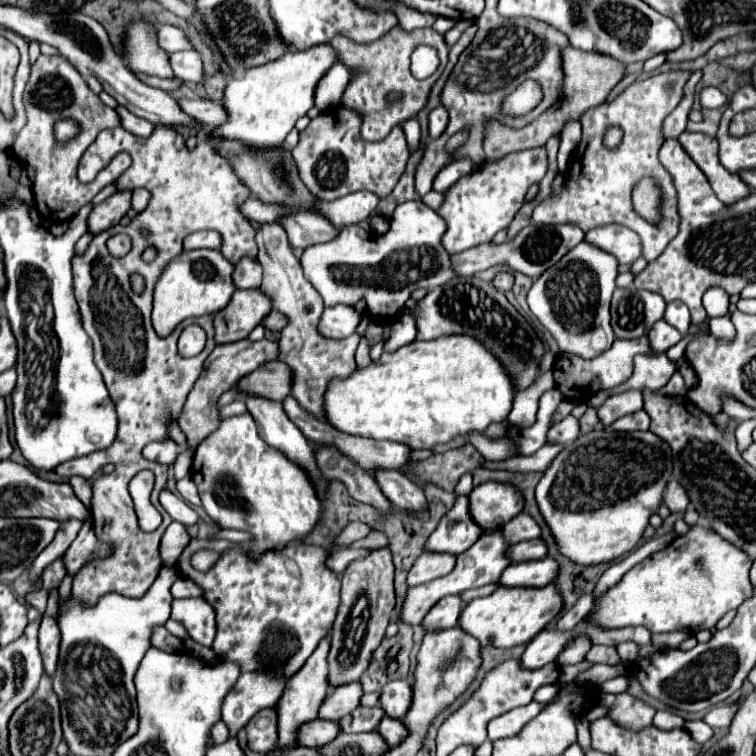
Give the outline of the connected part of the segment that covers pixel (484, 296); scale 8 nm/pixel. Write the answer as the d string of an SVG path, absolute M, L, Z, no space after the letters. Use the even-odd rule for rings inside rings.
M457 277L441 287L431 289L427 297L419 301L415 319L419 329L417 339L431 341L443 335L469 335L481 341L487 351L503 365L517 393L531 387L539 375L539 363L545 355L545 345L535 335L525 317L519 315L517 309L507 301L505 293L497 291L491 283L479 277Z

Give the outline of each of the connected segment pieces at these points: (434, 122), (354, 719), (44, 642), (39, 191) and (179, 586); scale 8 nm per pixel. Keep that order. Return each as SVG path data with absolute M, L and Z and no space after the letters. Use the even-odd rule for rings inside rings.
M435 107L429 113L429 137L437 139L437 135L441 135L441 131L445 129L445 123L449 121L449 117L445 115L443 107Z
M357 707L343 719L339 719L341 733L365 733L375 731L377 723L383 719L381 707Z
M43 617L41 625L39 625L39 651L43 657L43 667L45 667L45 675L53 675L55 665L57 665L57 655L59 655L59 631L57 631L57 623L55 617Z
M39 55L39 59L33 63L31 77L23 91L23 105L27 111L27 125L21 129L13 143L13 157L23 167L35 169L33 193L39 213L47 217L49 209L49 219L67 221L103 189L97 181L87 185L79 183L77 163L103 129L119 127L119 119L111 107L105 107L99 97L89 91L79 71L59 55ZM65 117L73 117L81 123L81 135L77 135L77 139L71 139L67 145L57 147L53 139L53 123Z
M177 579L171 587L171 595L177 599L183 597L201 597L201 591L197 591L197 587L193 587L193 583L189 583L189 579Z

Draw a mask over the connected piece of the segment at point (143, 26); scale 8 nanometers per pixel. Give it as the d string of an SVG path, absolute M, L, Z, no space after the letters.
M135 21L129 25L127 31L127 45L125 55L129 61L131 71L155 75L161 79L173 79L173 71L167 61L167 53L157 47L155 29L149 23Z

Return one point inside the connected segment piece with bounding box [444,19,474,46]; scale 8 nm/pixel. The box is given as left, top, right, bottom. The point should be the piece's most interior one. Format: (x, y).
(451, 37)

